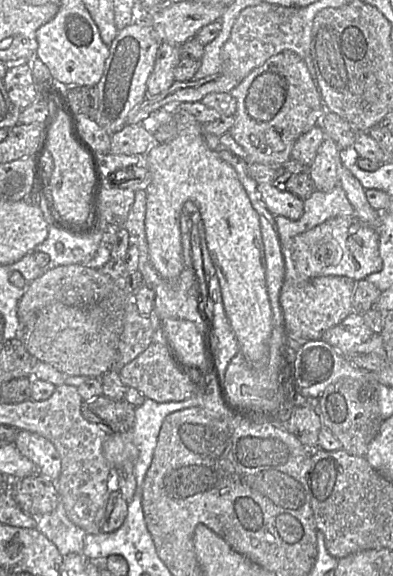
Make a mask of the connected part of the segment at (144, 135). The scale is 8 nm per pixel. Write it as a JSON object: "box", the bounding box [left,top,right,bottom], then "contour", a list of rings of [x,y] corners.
{"box":[110,124,155,155],"contour":[[[125,124],[124,127],[111,135],[110,154],[121,154],[121,155],[142,155],[146,154],[147,151],[154,145],[155,138],[151,129],[147,129],[142,124]]]}

